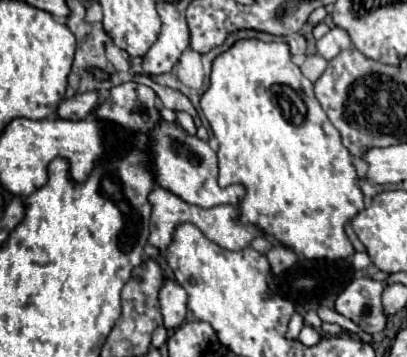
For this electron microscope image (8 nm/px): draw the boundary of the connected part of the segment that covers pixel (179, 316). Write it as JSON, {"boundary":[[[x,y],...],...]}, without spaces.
{"boundary":[[[164,278],[158,300],[164,316],[164,326],[168,330],[178,328],[186,318],[186,300],[188,300],[186,290],[176,280]]]}

